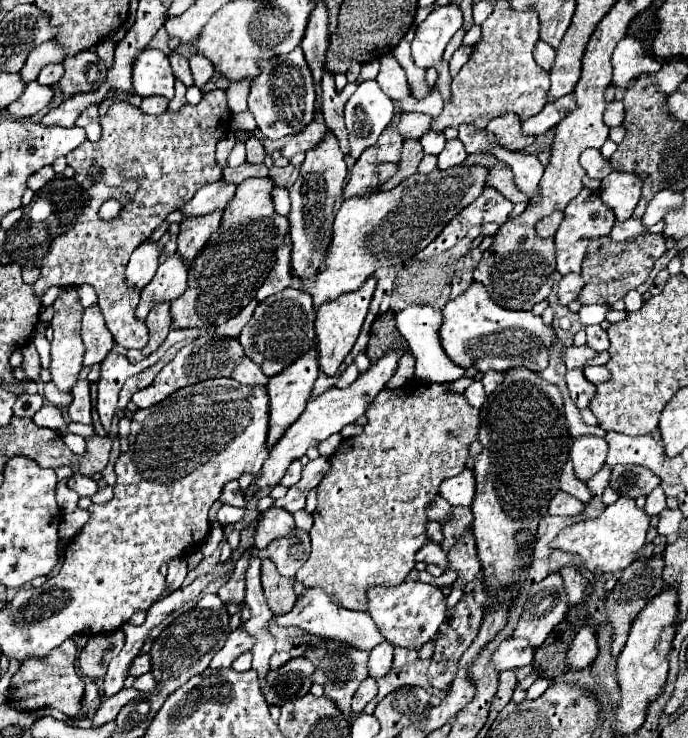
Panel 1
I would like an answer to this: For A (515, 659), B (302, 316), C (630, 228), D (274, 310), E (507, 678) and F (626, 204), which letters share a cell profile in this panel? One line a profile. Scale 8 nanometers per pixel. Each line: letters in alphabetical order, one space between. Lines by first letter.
A
B D
C
E
F

